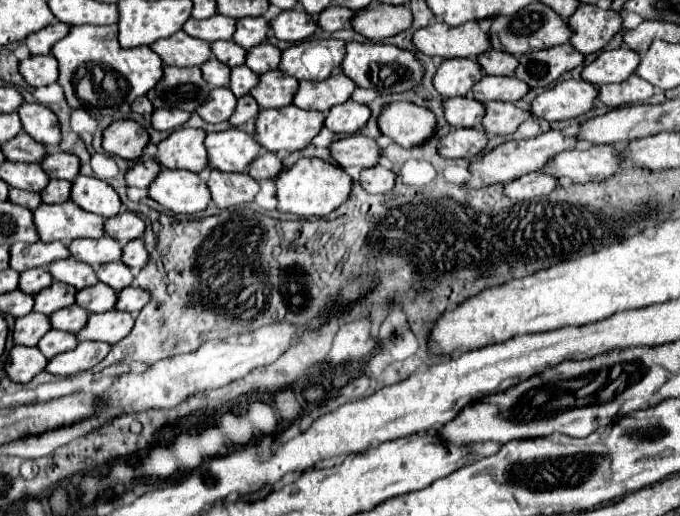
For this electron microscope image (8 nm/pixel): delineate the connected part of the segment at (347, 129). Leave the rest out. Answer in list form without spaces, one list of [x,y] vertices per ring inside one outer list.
[[[348,99],[346,103],[334,105],[330,109],[330,113],[326,115],[324,125],[332,131],[332,133],[344,133],[344,135],[352,135],[356,131],[360,131],[366,121],[370,119],[370,109],[362,103],[356,103],[352,99]]]

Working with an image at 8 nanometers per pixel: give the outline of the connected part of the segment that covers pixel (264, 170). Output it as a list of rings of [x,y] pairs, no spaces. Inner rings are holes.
[[[270,151],[258,155],[258,159],[254,159],[254,163],[250,163],[248,167],[248,175],[252,175],[256,181],[274,179],[280,171],[282,171],[282,161],[280,157],[270,155]]]

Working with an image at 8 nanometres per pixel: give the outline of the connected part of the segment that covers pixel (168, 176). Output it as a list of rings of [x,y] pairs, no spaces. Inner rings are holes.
[[[162,169],[150,183],[148,197],[176,215],[200,213],[210,203],[206,183],[192,171]]]

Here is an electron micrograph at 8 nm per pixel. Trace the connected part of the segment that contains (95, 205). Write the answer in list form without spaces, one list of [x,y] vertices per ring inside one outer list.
[[[78,175],[70,187],[70,201],[82,207],[88,213],[96,213],[102,217],[118,215],[122,201],[118,193],[106,183],[96,177],[82,177]]]

